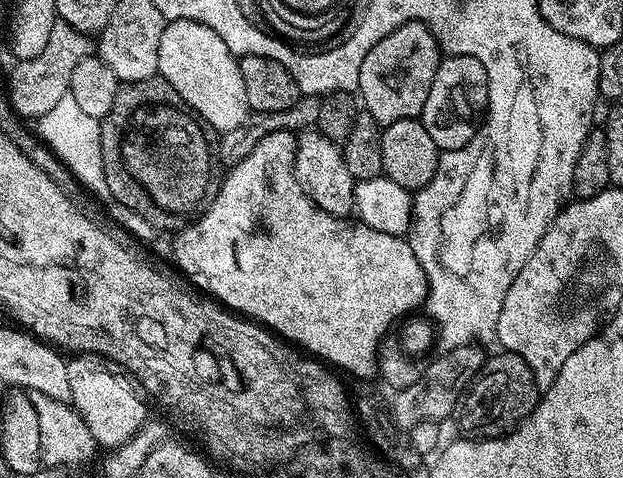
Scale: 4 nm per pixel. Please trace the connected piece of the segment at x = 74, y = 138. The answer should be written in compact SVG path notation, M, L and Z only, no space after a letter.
M71 92L62 96L46 116L35 119L34 130L40 141L45 142L54 153L59 156L69 172L80 182L89 195L97 194L108 205L108 210L112 213L112 218L120 226L125 226L133 234L135 241L140 244L152 244L158 237L158 231L155 226L150 224L150 220L142 220L138 212L130 212L120 202L113 202L110 196L110 188L106 188L106 176L102 168L102 156L100 155L100 123L101 119L89 116L78 105L78 100L74 100Z

